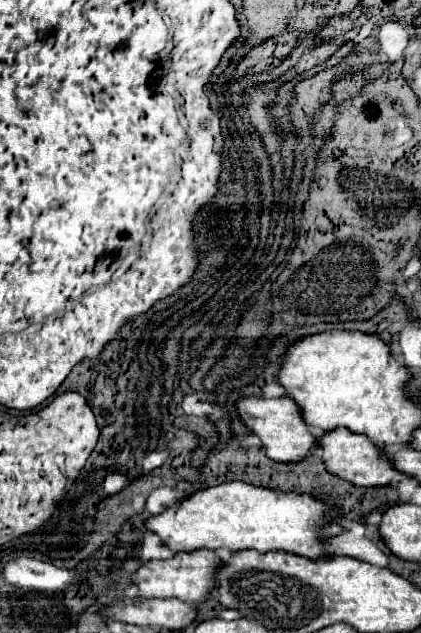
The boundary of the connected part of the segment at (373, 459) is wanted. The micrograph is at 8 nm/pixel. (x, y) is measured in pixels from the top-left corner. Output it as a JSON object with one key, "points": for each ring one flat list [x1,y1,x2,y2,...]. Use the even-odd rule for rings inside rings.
{"points":[[335,428,325,432,323,436,317,436,317,450,323,456,329,474,339,476,355,486,387,486,389,482,399,482,405,478,389,464,383,452,377,446,373,446,365,436,353,434,345,428]]}

